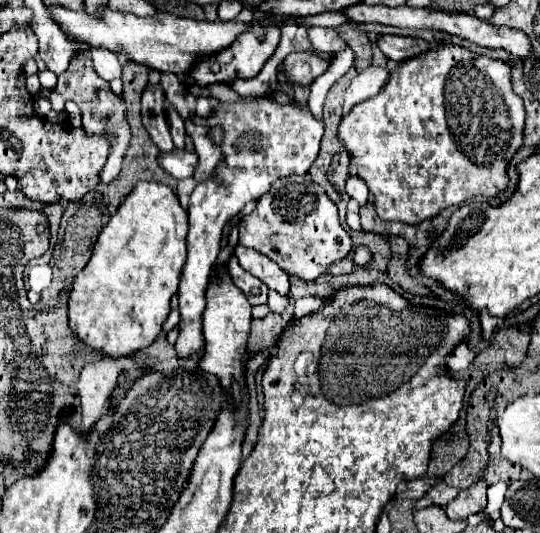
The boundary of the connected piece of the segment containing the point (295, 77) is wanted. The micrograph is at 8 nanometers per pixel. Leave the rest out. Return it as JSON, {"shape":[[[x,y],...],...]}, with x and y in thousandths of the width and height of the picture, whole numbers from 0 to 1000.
{"shape":[[[544,98],[533,101],[522,120],[522,139],[533,158],[574,161],[589,143],[607,131],[611,116],[578,98]]]}

